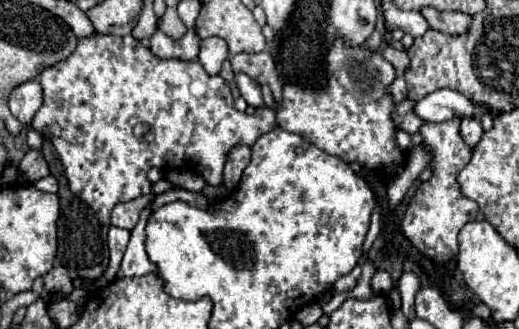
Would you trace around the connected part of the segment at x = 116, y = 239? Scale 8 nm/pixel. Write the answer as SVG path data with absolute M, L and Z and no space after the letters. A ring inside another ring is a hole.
M110 227L108 231L108 247L110 247L110 265L108 265L108 271L104 273L104 277L108 281L114 279L114 273L118 271L120 267L120 261L122 261L122 255L124 255L124 249L130 241L130 231L126 229L120 229L120 227Z

